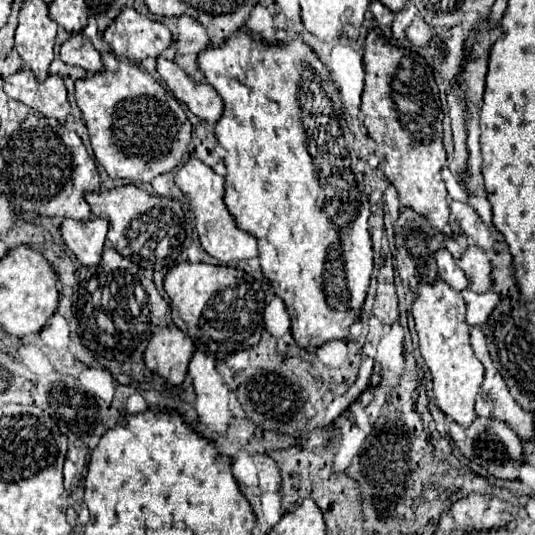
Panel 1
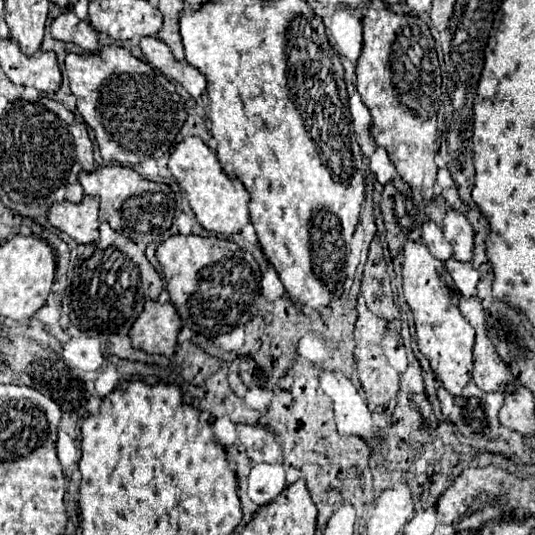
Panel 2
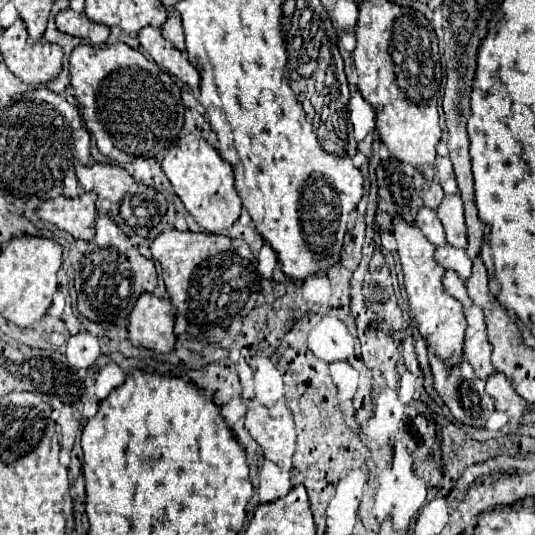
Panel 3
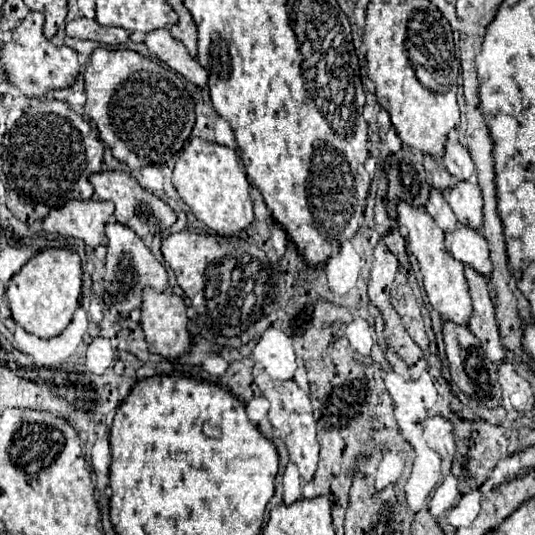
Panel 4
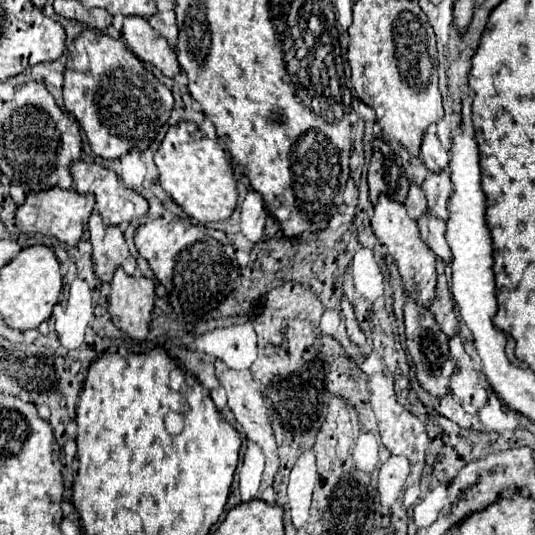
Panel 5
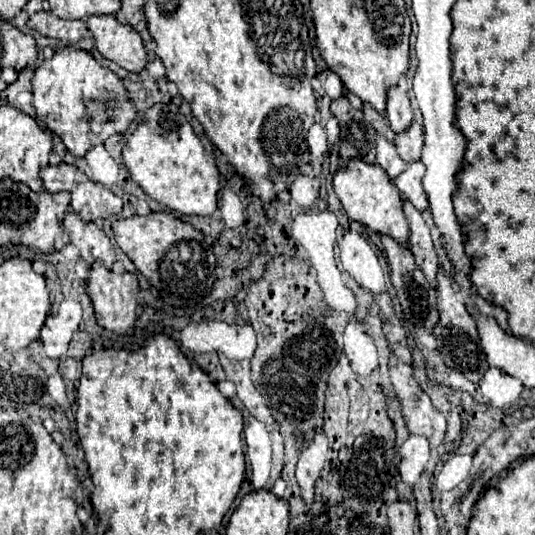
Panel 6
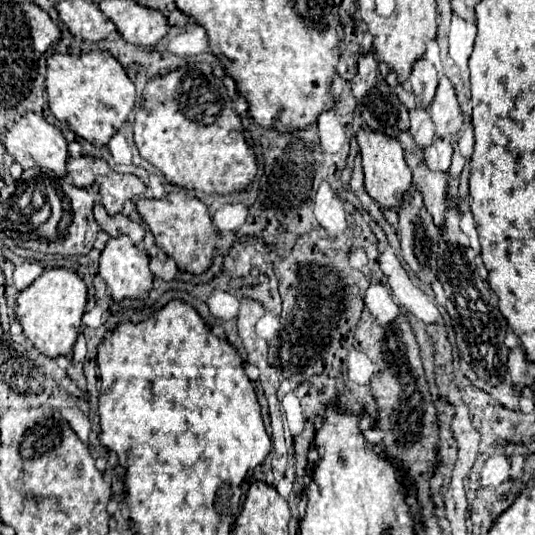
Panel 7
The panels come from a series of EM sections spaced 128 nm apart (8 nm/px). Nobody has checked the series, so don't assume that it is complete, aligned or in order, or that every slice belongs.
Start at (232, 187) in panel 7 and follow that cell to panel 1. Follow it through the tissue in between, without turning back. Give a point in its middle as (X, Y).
(204, 191)

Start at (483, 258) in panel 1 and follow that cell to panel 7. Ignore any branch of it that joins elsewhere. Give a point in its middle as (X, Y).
(445, 110)

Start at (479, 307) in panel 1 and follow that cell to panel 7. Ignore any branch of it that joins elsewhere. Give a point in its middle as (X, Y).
(439, 156)

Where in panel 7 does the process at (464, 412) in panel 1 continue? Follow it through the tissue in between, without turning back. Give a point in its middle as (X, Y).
(388, 178)

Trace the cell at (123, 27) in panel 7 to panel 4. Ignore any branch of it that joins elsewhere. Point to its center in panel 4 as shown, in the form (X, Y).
(160, 44)

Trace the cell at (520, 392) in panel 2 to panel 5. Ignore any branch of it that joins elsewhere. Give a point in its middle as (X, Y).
(473, 397)

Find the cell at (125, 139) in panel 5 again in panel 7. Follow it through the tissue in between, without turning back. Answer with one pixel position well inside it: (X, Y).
(89, 94)

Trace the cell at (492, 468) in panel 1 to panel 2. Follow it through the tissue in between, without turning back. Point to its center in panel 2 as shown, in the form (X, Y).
(478, 415)

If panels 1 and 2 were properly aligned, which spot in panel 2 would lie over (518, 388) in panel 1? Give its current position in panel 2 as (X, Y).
(513, 372)

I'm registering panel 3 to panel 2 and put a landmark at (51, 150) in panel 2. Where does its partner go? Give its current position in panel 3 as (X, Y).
(49, 146)

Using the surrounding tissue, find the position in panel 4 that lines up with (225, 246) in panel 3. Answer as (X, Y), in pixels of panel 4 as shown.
(242, 253)

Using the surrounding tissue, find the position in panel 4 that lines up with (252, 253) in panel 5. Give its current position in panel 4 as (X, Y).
(277, 256)

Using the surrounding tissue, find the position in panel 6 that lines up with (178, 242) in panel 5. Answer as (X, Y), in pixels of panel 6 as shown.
(161, 245)

